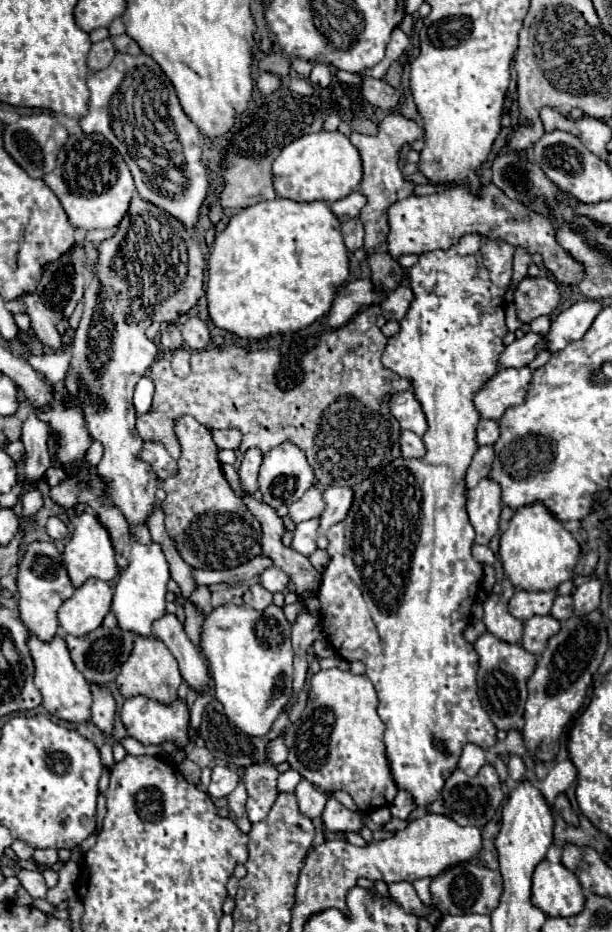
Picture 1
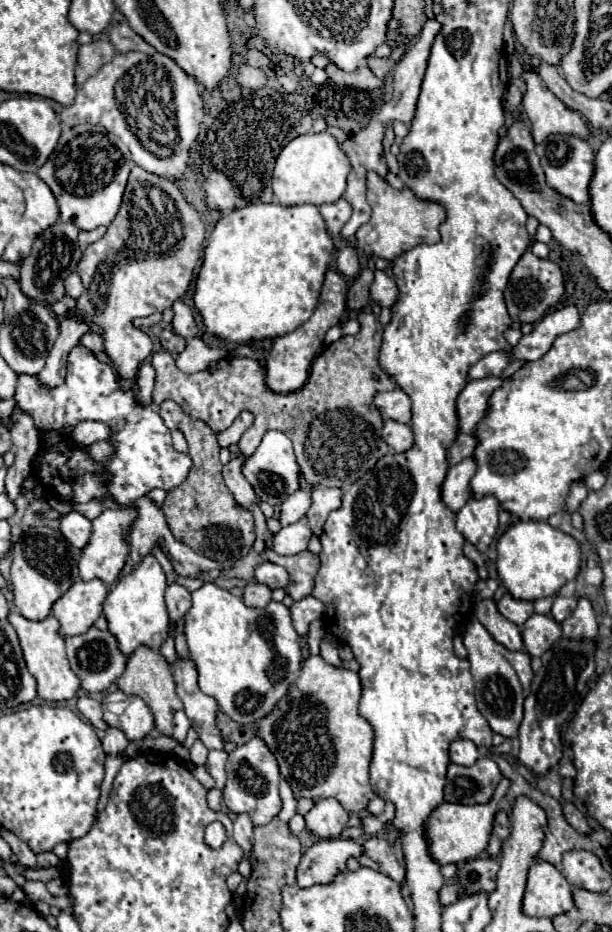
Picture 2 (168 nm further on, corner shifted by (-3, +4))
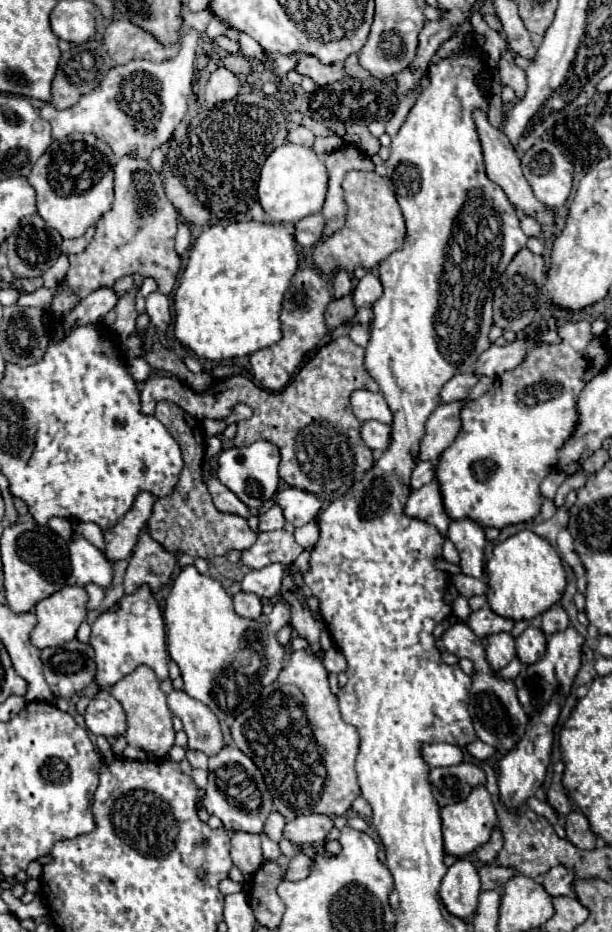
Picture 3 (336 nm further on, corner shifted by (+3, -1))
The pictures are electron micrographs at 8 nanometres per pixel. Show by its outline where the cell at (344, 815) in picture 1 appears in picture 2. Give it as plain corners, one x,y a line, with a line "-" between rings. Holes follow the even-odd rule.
324,799
304,815
304,821
312,835
320,839
336,839
346,827
348,811
336,799

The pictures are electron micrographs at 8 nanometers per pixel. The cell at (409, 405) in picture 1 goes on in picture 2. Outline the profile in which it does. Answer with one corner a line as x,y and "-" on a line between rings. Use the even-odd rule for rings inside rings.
394,389
388,393
376,393
374,405
378,407
382,419
394,419
398,423
408,423
412,417
408,395
402,389

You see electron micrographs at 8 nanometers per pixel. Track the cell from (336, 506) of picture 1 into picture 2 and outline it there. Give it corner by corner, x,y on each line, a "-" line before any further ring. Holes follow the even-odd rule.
312,487
310,491
312,505
306,511
306,519
310,523
310,529
314,535
320,535
320,529
324,527
324,521
332,509
340,507
342,493
338,489
328,489
328,487

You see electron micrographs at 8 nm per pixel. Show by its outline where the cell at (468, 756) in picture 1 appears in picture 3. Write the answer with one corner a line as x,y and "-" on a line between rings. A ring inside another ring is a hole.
430,744
422,748
422,758
430,764
430,768
456,766
464,762
464,750
454,744

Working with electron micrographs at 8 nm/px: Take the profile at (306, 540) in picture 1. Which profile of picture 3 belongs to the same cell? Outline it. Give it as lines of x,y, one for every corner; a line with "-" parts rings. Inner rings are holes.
282,528
282,530
276,530
276,532
260,532
256,544
242,552
242,562
250,568
264,568
264,566
274,564
274,562
278,562
282,566
290,566
300,556
300,552
302,552
302,546
298,546
298,542
294,540
292,530

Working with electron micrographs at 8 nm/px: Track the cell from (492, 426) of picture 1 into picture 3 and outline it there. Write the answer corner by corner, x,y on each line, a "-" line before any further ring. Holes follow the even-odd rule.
432,460
432,462
420,462
416,466
416,470
412,472
412,490
418,490
422,488
424,484
432,482
436,478
436,466
438,466
438,460

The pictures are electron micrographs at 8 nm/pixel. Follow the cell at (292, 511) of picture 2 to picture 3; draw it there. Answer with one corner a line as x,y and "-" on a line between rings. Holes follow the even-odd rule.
272,506
266,514
260,516
260,530
282,530
286,524
286,520
282,518
282,508
280,506

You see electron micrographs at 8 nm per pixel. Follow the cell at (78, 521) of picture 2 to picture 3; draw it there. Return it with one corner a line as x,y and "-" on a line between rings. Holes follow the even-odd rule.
72,532
68,540
72,574
76,576
80,586
94,582
102,588
108,588
112,582
112,564
104,558
104,554
90,544
82,534

